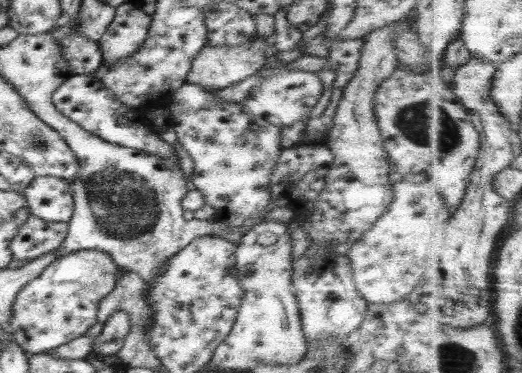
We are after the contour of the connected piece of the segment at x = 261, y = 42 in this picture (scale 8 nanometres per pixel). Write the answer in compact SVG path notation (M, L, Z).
M257 33L247 42L235 47L205 45L192 60L191 70L187 75L186 82L215 89L226 88L239 83L261 70L266 61L266 56L264 56L266 48L271 45L274 45L274 43L270 43L269 39L259 36Z

